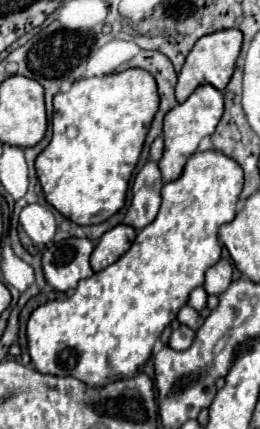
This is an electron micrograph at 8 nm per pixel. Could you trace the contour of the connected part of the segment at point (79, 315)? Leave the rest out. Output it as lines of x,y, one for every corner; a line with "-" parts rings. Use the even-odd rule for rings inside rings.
216,150
192,154
182,176
164,184
162,206
156,220
136,234
130,250
118,262
86,280
80,280
74,296
46,302
32,312
26,334
28,352
36,370
42,374
72,376
88,386
106,386
114,380
132,378
150,358
152,346
162,330
176,318
174,302
178,302
180,310
188,302
190,292
204,284
206,268
220,260
222,246
218,242
218,228
234,220
242,184
242,168
230,156

